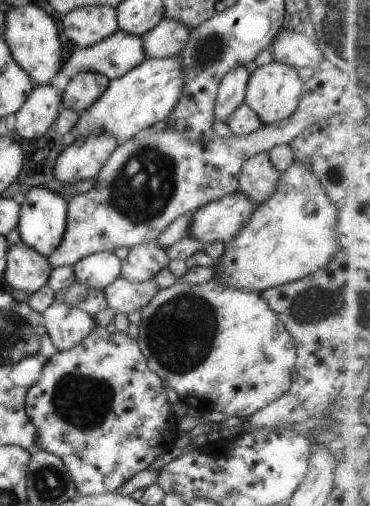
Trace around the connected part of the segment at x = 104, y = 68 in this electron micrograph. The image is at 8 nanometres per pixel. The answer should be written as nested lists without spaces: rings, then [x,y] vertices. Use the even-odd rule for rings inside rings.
[[[117,29],[113,34],[99,40],[98,43],[88,47],[74,48],[67,58],[60,64],[58,71],[53,78],[55,88],[58,88],[59,93],[62,92],[66,82],[77,73],[91,71],[105,75],[108,79],[124,75],[130,68],[139,64],[145,58],[141,46],[141,39],[138,36],[124,33]]]

